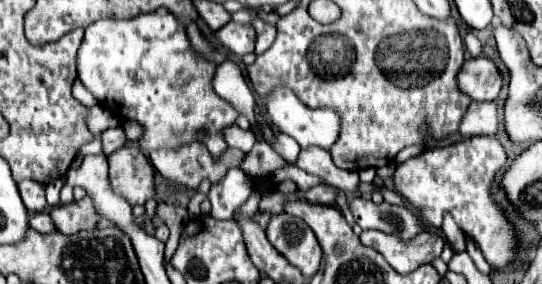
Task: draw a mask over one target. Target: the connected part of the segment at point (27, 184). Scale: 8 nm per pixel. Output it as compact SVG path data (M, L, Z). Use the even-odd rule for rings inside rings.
M21 180L17 186L19 186L19 192L21 192L23 204L25 204L25 208L31 214L37 214L37 212L45 210L47 202L45 202L45 188L43 188L43 184L33 182L33 180Z

